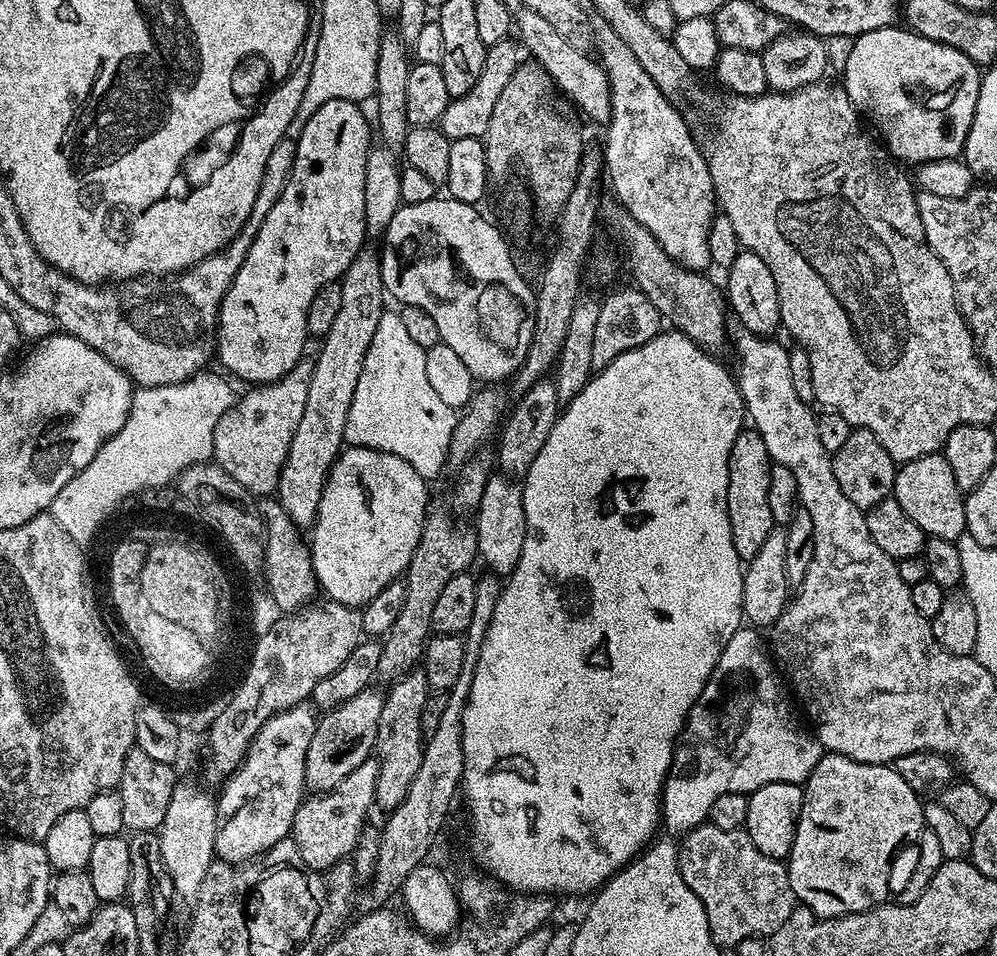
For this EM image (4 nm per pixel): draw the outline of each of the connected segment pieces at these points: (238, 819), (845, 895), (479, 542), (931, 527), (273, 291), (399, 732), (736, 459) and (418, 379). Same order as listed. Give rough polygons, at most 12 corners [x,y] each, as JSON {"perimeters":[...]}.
{"perimeters":[[[274,714],[218,792],[214,846],[242,864],[289,839],[317,719]],[[821,755],[788,877],[822,920],[889,899],[922,797],[886,764]],[[492,474],[474,509],[489,573],[512,575],[526,542],[524,489]],[[943,454],[899,465],[892,495],[925,537],[965,535]],[[314,110],[222,298],[245,385],[301,363],[306,310],[366,234],[370,120]],[[420,666],[384,692],[375,807],[397,808],[422,766]],[[740,431],[728,459],[728,517],[744,562],[774,527],[766,442]],[[385,311],[366,350],[345,445],[425,478],[448,459],[450,410],[426,349]]]}

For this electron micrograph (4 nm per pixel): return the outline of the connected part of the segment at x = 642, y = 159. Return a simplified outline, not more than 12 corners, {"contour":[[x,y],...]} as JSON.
{"contour":[[593,15],[607,179],[674,262],[712,264],[714,193],[683,111]]}

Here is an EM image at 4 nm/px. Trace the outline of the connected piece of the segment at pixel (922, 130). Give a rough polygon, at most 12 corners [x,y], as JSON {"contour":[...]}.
{"contour":[[904,26],[842,83],[912,166],[964,151],[981,69]]}

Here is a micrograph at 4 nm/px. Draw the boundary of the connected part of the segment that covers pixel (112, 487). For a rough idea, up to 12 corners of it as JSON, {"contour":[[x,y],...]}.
{"contour":[[219,371],[137,387],[126,422],[54,498],[86,540],[133,488],[213,455]]}

